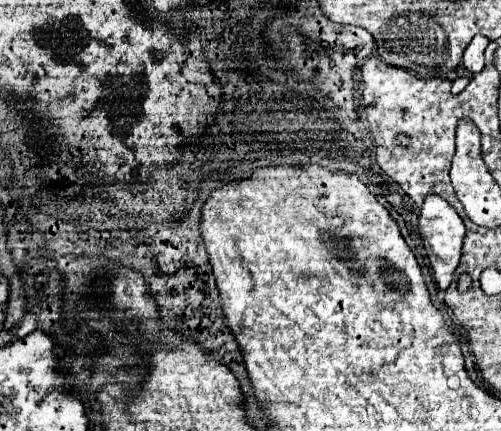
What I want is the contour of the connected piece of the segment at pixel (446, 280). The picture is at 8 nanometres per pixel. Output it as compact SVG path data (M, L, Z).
M430 194L426 196L424 204L422 204L422 212L420 212L420 220L418 220L418 228L420 228L420 236L422 236L422 244L428 252L428 260L430 266L434 270L434 278L440 286L440 290L446 290L452 282L454 270L460 264L460 256L462 256L462 240L464 240L464 222L462 218L456 214L456 210L440 196Z

